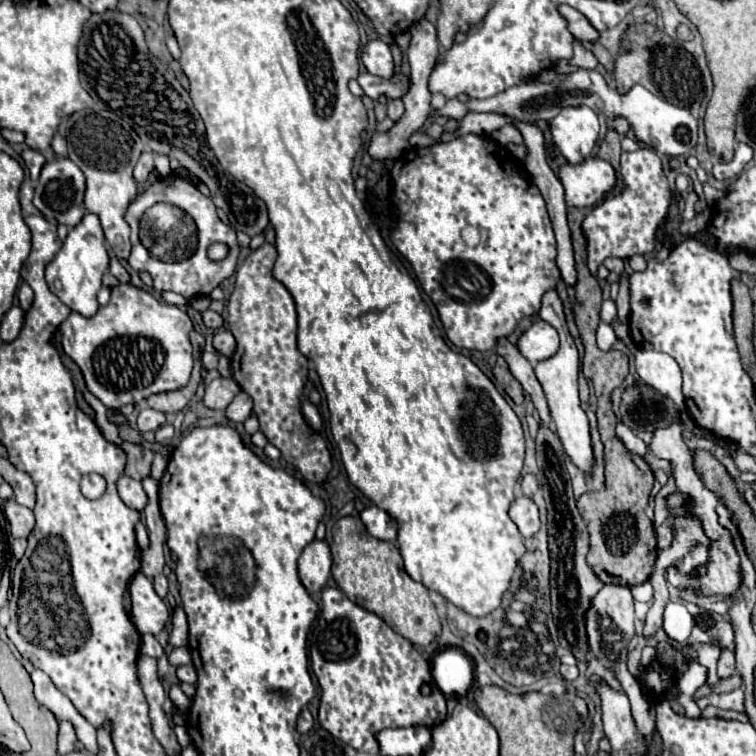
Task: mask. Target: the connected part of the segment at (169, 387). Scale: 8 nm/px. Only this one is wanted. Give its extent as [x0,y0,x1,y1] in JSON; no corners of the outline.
[59,284,193,410]

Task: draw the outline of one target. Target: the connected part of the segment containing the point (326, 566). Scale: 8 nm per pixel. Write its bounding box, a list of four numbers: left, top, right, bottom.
[299,540,331,592]

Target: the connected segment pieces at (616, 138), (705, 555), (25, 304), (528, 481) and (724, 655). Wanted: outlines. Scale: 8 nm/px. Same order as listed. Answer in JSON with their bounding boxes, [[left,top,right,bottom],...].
[[597,128,621,176],[677,544,709,578],[17,282,33,310],[521,474,539,496],[717,648,735,678]]

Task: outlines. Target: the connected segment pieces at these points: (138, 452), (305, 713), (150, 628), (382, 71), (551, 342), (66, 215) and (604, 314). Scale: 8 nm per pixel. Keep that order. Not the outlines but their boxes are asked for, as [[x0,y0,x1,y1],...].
[[121,442,153,480],[297,708,313,734],[131,574,169,636],[361,40,393,80],[519,320,559,364],[33,134,85,226],[601,300,617,324]]

